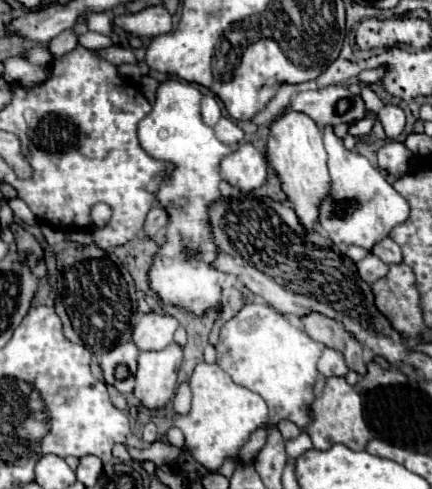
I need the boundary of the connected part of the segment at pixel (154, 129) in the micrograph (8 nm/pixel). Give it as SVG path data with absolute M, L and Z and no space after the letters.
M167 79L157 87L155 105L153 105L151 113L139 121L139 131L137 131L141 147L151 157L165 159L175 165L171 179L165 181L165 185L161 185L161 189L157 193L159 203L169 205L171 217L169 217L169 225L167 225L167 243L159 249L159 253L153 261L151 273L149 273L151 289L157 291L163 301L185 307L187 311L195 313L197 317L203 315L207 309L221 311L221 285L227 275L211 269L213 257L217 257L217 245L213 241L213 235L209 229L209 217L205 217L205 209L207 209L209 201L217 201L217 197L221 195L219 193L219 181L221 181L219 163L223 157L233 153L233 147L227 143L221 143L215 137L213 129L203 123L201 113L199 113L199 101L201 101L201 91L195 85L177 81L177 79Z

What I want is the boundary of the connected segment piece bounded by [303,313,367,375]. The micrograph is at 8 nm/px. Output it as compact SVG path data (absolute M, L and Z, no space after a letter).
M311 313L309 317L303 317L303 325L313 341L319 341L319 343L343 353L349 369L353 369L359 375L367 373L367 367L365 367L365 363L361 367L361 355L357 353L361 349L361 345L357 345L357 341L349 333L345 333L345 329L339 321L333 321L321 313Z

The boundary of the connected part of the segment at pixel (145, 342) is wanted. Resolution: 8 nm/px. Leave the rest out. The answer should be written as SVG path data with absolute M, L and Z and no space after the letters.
M159 311L141 313L133 329L133 343L139 349L163 349L173 341L177 325L179 321L173 315L165 315Z

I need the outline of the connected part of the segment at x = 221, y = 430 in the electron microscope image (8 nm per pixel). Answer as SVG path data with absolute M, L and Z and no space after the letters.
M199 363L189 379L193 395L191 411L187 415L173 415L173 425L185 435L185 451L191 453L205 469L217 471L221 463L231 457L237 459L241 447L247 443L253 431L265 427L269 421L269 411L261 395L233 383L233 379L219 367Z

